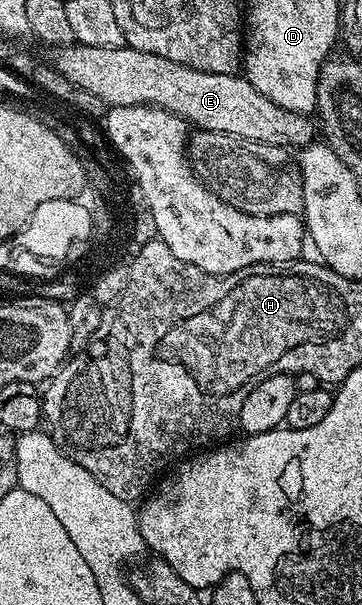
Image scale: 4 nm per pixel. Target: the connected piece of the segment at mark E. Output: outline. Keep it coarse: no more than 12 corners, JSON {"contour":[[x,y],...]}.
{"contour":[[59,47],[56,70],[108,108],[303,148],[308,114],[239,73],[136,50]]}

